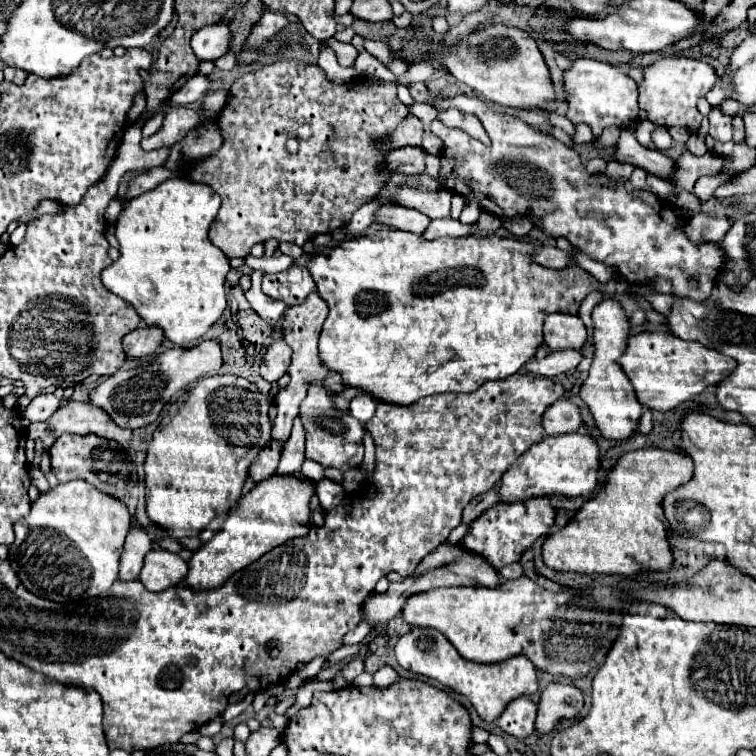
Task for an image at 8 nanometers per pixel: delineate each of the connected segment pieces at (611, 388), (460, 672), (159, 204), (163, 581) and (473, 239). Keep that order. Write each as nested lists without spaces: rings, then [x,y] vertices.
[[[603,300],[593,308],[593,342],[595,342],[595,356],[589,368],[589,376],[581,386],[579,396],[587,404],[595,426],[599,428],[601,436],[607,440],[625,440],[637,430],[637,422],[643,414],[643,406],[637,402],[631,382],[625,378],[625,372],[617,364],[617,358],[623,354],[627,338],[629,338],[629,320],[623,308],[613,300]]]
[[[413,628],[405,636],[401,636],[395,646],[395,656],[407,672],[439,680],[443,686],[449,686],[457,694],[467,696],[479,718],[485,722],[497,720],[513,698],[531,696],[537,692],[537,670],[529,658],[513,656],[495,664],[477,664],[461,658],[451,642],[433,628]]]
[[[171,178],[155,190],[127,202],[115,220],[119,260],[101,272],[111,294],[129,302],[147,326],[157,326],[177,346],[191,346],[223,314],[225,276],[229,258],[211,246],[207,232],[221,206],[221,198],[203,184]]]
[[[153,548],[143,564],[139,580],[151,592],[163,592],[177,586],[187,574],[187,562],[173,552]]]
[[[377,230],[371,234],[353,236],[349,240],[339,242],[331,250],[323,250],[313,254],[307,262],[311,278],[317,284],[319,296],[329,306],[329,316],[323,324],[323,332],[319,336],[319,358],[323,366],[341,376],[345,388],[359,388],[363,394],[369,394],[373,400],[409,406],[415,400],[439,392],[473,392],[487,380],[503,380],[523,368],[527,360],[531,360],[537,348],[543,344],[543,320],[553,312],[577,315],[577,308],[585,300],[585,296],[593,290],[600,290],[607,295],[626,294],[628,283],[625,280],[613,278],[606,284],[597,282],[591,274],[581,268],[563,268],[563,270],[547,270],[531,260],[533,244],[521,242],[515,238],[499,238],[499,236],[463,236],[463,238],[437,238],[425,240],[423,236],[415,236],[411,232],[399,230]]]

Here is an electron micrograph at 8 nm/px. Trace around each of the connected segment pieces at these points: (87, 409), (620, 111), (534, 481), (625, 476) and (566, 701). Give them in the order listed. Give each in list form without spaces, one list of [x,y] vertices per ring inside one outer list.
[[[73,400],[61,406],[49,420],[31,424],[27,430],[29,438],[39,438],[43,442],[45,452],[61,434],[99,434],[101,438],[115,440],[125,448],[131,442],[131,430],[121,430],[101,408]]]
[[[575,60],[563,72],[563,86],[567,92],[567,118],[577,124],[587,124],[593,130],[593,136],[601,136],[607,126],[631,126],[639,114],[637,106],[637,84],[627,74],[619,72],[617,66],[597,60]]]
[[[573,432],[563,436],[543,436],[523,456],[519,456],[501,476],[497,488],[499,502],[525,502],[541,496],[585,496],[597,488],[599,472],[599,448],[589,434]]]
[[[645,448],[635,452],[625,452],[609,470],[605,484],[599,492],[587,500],[573,520],[559,532],[551,534],[543,542],[543,562],[551,570],[563,572],[579,572],[579,574],[621,574],[633,576],[641,570],[669,570],[673,564],[671,548],[669,548],[669,534],[667,534],[667,520],[663,514],[663,496],[677,486],[689,482],[693,476],[693,462],[689,456],[681,452],[669,452],[659,448]]]
[[[549,684],[539,698],[537,704],[537,720],[535,730],[541,734],[549,734],[553,726],[561,720],[575,718],[583,708],[583,694],[573,684]]]

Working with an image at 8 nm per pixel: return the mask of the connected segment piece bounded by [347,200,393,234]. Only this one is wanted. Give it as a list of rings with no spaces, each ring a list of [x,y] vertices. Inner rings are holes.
[[[379,200],[379,202],[369,202],[369,204],[363,204],[351,218],[351,222],[347,224],[347,230],[353,232],[353,234],[361,234],[365,228],[369,228],[373,222],[375,222],[375,210],[383,204],[393,204],[389,200]]]

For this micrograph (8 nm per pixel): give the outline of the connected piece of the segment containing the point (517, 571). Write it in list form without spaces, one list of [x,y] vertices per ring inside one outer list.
[[[513,562],[511,566],[503,566],[497,570],[497,574],[503,578],[503,580],[515,580],[519,576],[523,576],[523,568],[519,562]]]

